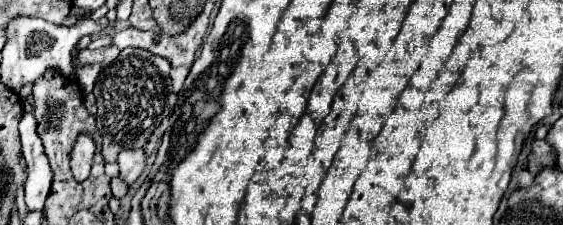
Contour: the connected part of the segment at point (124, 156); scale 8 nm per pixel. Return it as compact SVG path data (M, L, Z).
M142 148L122 150L118 154L118 164L120 164L120 178L124 178L124 182L128 184L134 184L146 166L146 154Z

